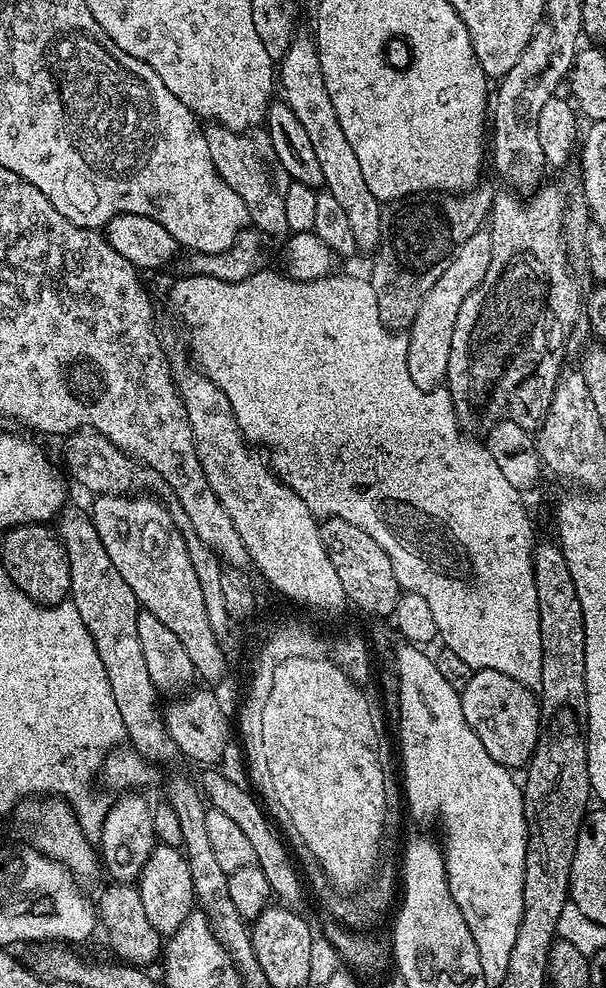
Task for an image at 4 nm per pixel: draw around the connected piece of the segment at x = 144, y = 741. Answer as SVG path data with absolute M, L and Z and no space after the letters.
M65 507L58 517L58 535L70 562L70 601L81 612L102 658L115 705L125 724L127 743L152 762L161 762L167 756L175 757L174 738L170 738L170 730L166 730L162 704L156 701L158 693L154 682L150 682L150 673L146 671L142 655L138 638L138 614L142 609L134 590L126 586L126 578L122 578L122 574L118 574L118 566L110 562L110 554L106 554L106 546L102 546L102 538L98 538L98 530L94 530L92 517L85 509L83 512L80 508Z

